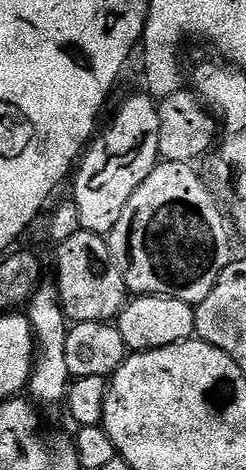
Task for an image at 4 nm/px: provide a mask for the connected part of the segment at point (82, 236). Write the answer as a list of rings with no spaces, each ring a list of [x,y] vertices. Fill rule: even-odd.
[[[81,231],[73,235],[73,239],[62,242],[58,249],[54,280],[57,282],[59,302],[63,305],[63,312],[75,323],[114,322],[129,300],[129,290],[113,259],[108,238],[98,233]]]

